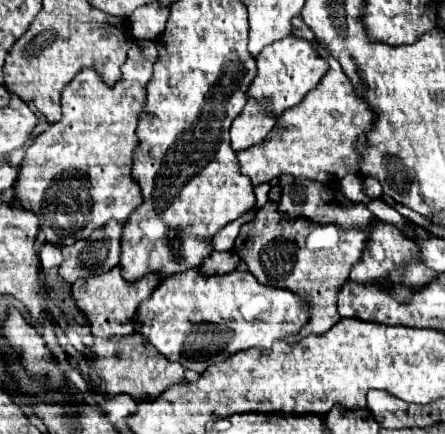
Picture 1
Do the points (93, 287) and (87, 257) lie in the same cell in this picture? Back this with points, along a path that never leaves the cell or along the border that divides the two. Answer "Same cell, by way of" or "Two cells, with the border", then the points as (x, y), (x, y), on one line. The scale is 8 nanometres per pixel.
Two cells, with the border (70, 285), (76, 282), (76, 280), (88, 279), (91, 276), (99, 276), (100, 274), (108, 273), (108, 270), (111, 270), (113, 267), (119, 265)

